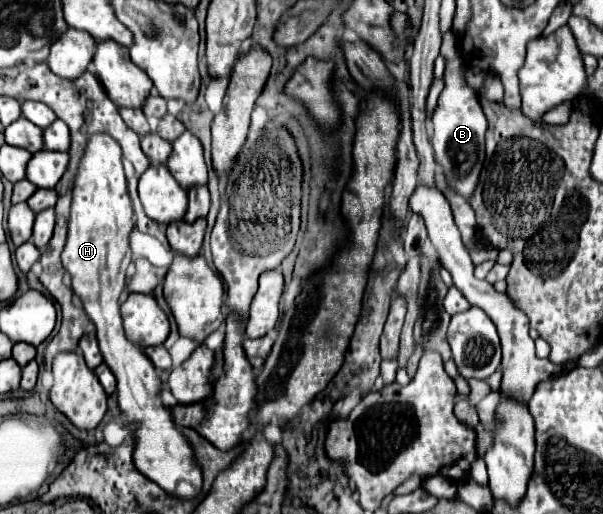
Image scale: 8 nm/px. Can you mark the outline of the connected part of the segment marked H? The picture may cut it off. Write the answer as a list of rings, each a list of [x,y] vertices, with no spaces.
[[[105,134],[93,136],[89,140],[85,156],[79,166],[79,174],[73,188],[73,204],[71,204],[71,218],[69,218],[69,236],[65,250],[61,254],[65,270],[71,274],[71,288],[81,298],[83,310],[97,326],[97,340],[103,354],[105,364],[111,368],[111,372],[117,378],[117,394],[119,394],[119,408],[127,414],[127,420],[131,424],[139,424],[139,430],[135,432],[137,444],[133,462],[141,474],[145,474],[149,480],[157,482],[165,492],[177,496],[177,498],[193,498],[201,490],[201,470],[193,460],[193,450],[185,436],[175,428],[173,416],[169,416],[169,410],[163,408],[159,402],[159,376],[155,374],[155,368],[151,360],[143,354],[143,350],[135,344],[131,344],[123,330],[123,320],[119,314],[119,296],[125,290],[125,270],[131,262],[131,248],[129,248],[129,232],[133,228],[133,208],[127,194],[127,182],[123,174],[123,162],[121,162],[121,146]]]

